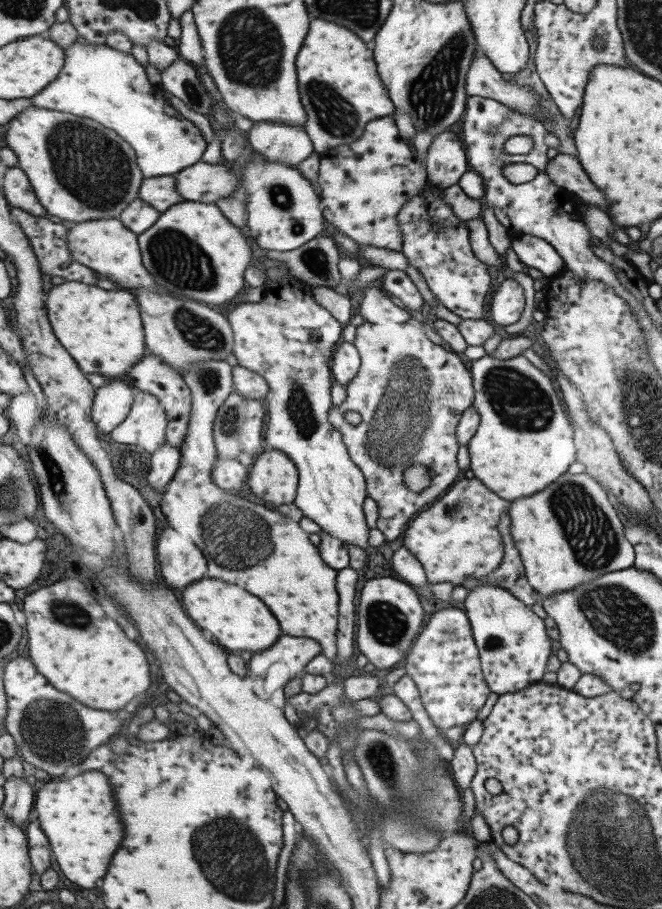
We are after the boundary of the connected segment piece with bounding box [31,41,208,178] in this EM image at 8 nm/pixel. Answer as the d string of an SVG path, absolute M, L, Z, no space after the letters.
M75 41L65 47L67 65L63 72L39 96L31 98L34 106L68 112L77 116L90 118L112 128L121 138L124 138L136 149L138 164L145 177L160 177L176 175L185 167L192 167L204 158L208 150L208 142L202 130L195 126L195 122L187 120L169 102L160 86L149 82L145 67L141 66L131 53L117 50L112 42L107 44L93 44Z

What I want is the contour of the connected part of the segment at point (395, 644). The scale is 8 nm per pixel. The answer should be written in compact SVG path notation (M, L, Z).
M374 576L360 591L356 644L374 668L390 671L407 656L419 631L423 630L423 610L417 594L403 581Z

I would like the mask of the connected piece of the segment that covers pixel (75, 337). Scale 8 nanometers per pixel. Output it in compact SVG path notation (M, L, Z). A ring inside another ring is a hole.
M65 281L46 292L47 318L61 344L71 352L83 372L123 380L149 352L138 300L132 290L104 290L97 285Z

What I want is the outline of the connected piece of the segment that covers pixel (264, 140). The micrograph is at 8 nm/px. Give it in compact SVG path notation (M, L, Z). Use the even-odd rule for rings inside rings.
M254 123L247 132L247 139L251 148L261 152L265 159L292 167L297 167L315 152L308 132L303 127L287 123Z

